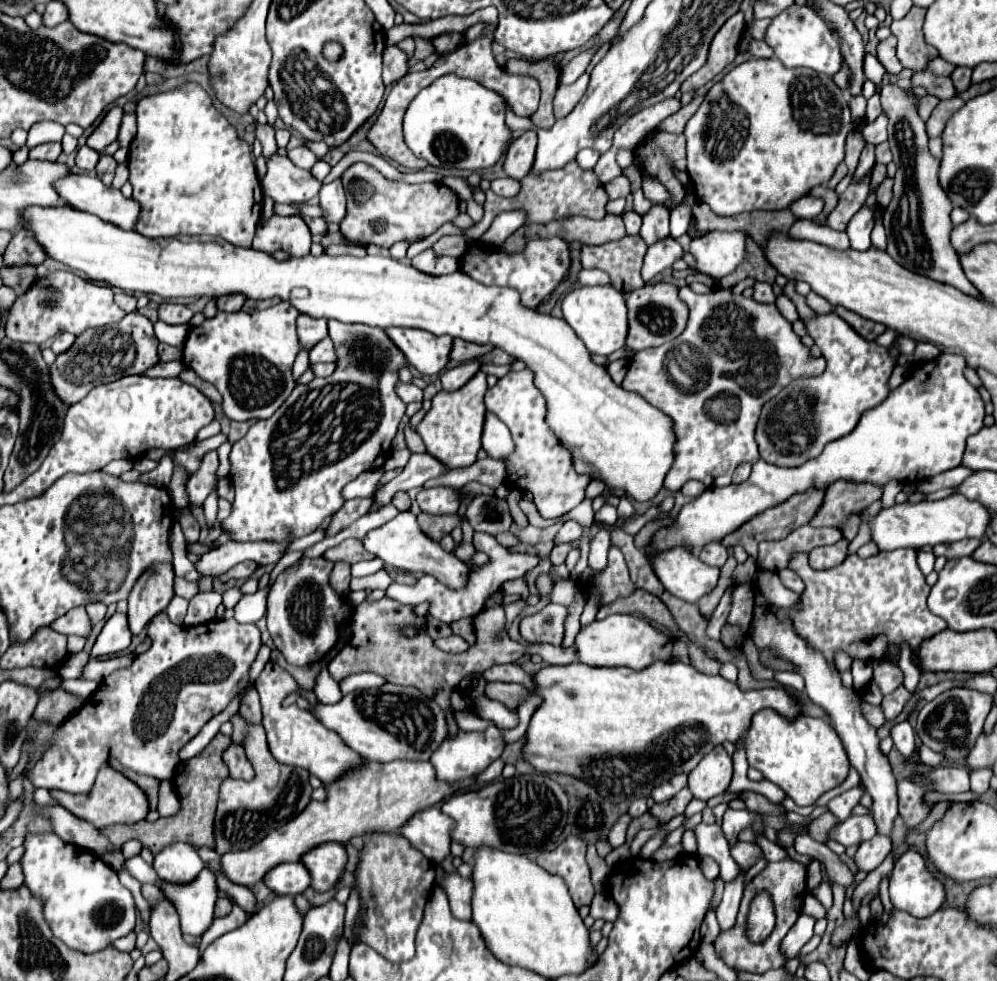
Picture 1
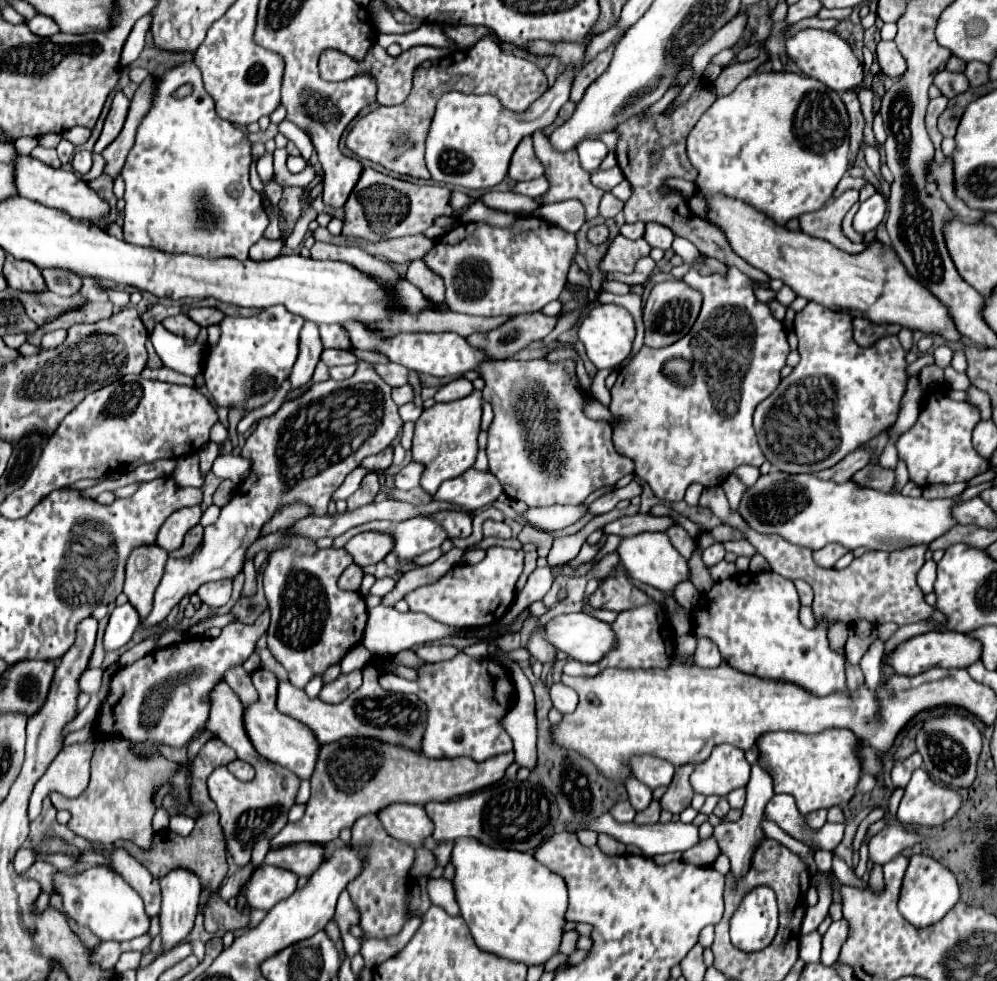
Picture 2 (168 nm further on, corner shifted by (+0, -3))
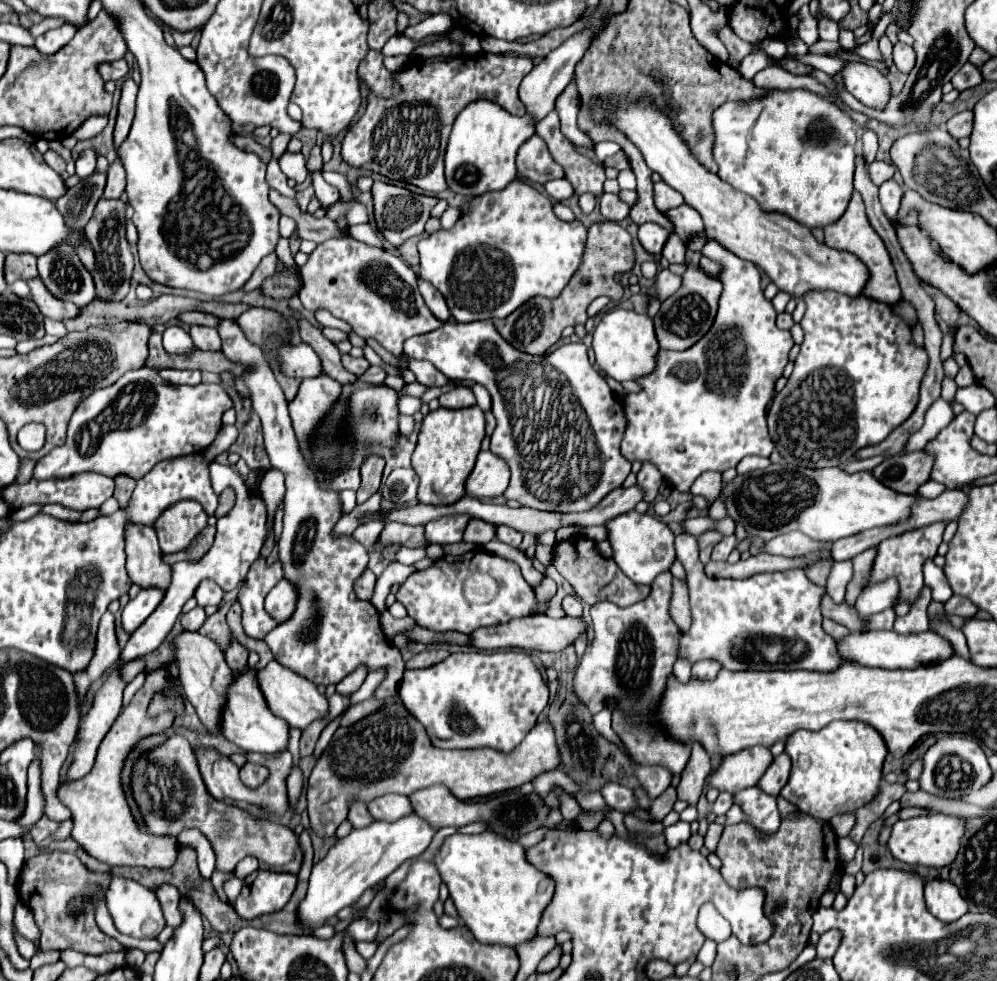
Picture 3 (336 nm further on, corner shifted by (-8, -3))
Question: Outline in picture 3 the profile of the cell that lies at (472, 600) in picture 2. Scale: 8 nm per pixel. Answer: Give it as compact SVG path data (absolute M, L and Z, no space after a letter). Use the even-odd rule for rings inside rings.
M473 550L465 556L443 556L435 560L429 568L413 572L405 584L399 586L395 594L397 602L401 602L407 608L407 614L423 628L433 632L463 632L471 634L473 630L489 624L503 624L505 620L519 618L519 616L531 616L531 614L543 614L547 604L539 602L535 598L533 588L525 582L521 576L521 570L517 564L501 560L497 556L489 556L483 550ZM471 560L473 560L473 572L485 570L499 582L499 594L489 604L469 604L463 598L463 580L471 574Z

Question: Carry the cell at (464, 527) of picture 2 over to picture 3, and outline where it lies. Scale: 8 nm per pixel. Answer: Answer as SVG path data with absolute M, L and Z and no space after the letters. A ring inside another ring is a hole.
M473 518L465 530L465 536L463 540L465 542L471 542L471 544L487 544L495 538L495 526L489 524L489 522L483 522L483 520L477 520Z

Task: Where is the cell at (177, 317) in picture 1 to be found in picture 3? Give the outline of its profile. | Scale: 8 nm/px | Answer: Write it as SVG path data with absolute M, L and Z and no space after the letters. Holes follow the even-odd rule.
M191 326L191 340L201 350L221 350L221 338L217 336L215 328L207 326Z

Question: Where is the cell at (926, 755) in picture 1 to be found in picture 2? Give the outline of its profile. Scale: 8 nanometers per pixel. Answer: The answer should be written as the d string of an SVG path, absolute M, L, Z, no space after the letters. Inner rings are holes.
M915 752L911 758L907 758L907 760L903 760L903 762L897 762L897 764L893 766L893 770L891 770L891 780L893 780L893 784L903 788L903 786L907 784L909 776L911 776L911 770L915 770L915 768L919 768L919 766L921 766L921 754L919 754L919 752Z

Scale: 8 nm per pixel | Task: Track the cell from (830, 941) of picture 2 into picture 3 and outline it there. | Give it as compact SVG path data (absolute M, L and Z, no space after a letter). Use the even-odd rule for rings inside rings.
M825 932L819 936L817 942L817 956L819 958L833 958L833 952L837 950L837 944L841 942L841 932Z

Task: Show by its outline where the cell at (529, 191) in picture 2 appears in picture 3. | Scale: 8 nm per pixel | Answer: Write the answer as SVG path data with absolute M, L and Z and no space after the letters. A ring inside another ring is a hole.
M561 178L561 180L551 180L549 184L545 184L545 192L547 192L551 198L555 198L557 202L563 202L563 200L567 200L567 198L571 198L571 196L575 194L571 182L565 180L565 178Z

